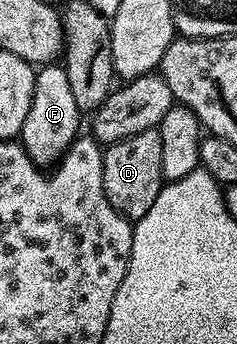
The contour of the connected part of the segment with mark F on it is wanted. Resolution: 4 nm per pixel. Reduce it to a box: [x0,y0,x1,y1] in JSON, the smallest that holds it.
[18,63,81,166]

